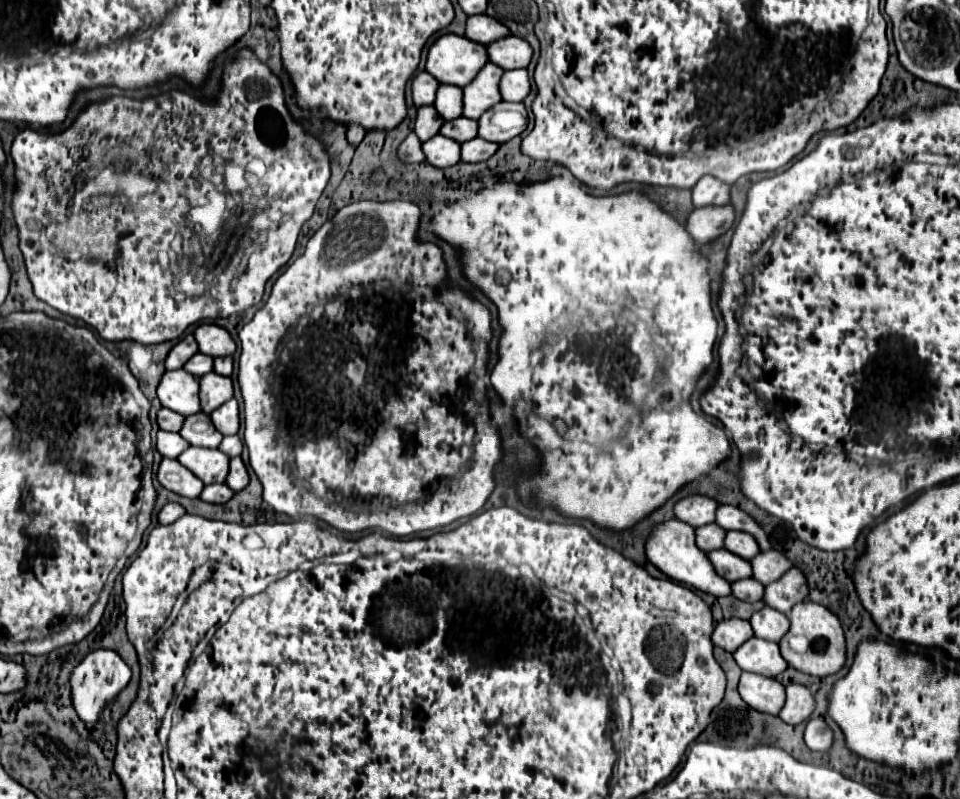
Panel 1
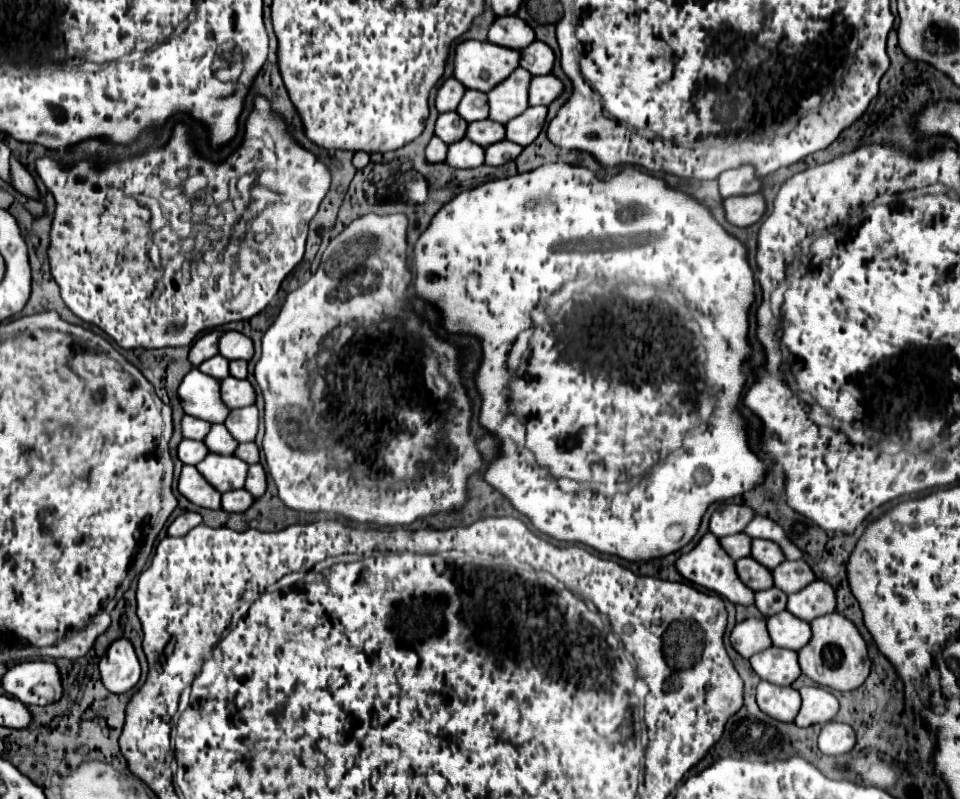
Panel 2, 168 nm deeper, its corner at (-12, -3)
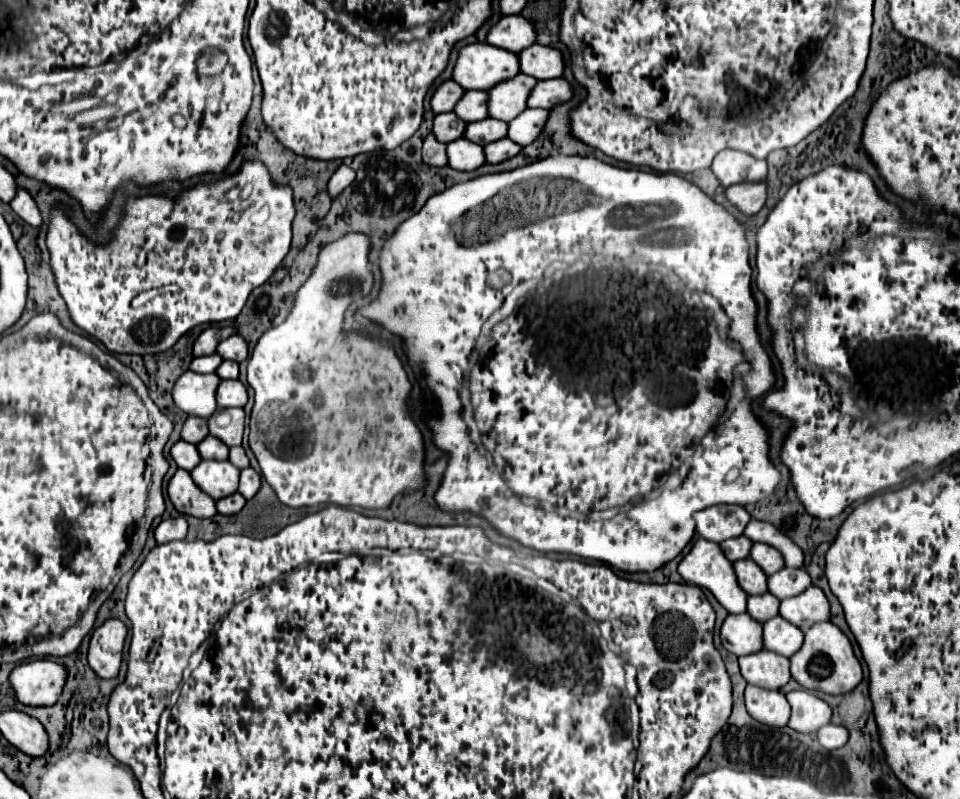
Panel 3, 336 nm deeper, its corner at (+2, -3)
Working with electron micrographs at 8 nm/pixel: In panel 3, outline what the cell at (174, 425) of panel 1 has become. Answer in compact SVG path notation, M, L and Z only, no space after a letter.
M190 416L190 418L184 422L182 440L190 442L190 444L200 444L206 436L208 436L208 428L206 428L206 420L204 420L204 418Z

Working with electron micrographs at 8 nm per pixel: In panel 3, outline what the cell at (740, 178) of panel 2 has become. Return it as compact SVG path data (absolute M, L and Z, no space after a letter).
M726 148L714 158L712 170L722 186L728 188L738 182L762 182L768 174L768 164L766 160L758 160L746 152Z

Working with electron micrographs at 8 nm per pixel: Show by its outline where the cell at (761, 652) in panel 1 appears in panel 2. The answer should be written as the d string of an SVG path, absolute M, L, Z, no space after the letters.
M770 646L760 654L754 654L750 658L750 664L762 680L778 686L790 686L800 676L800 666L796 658L798 654L794 650Z

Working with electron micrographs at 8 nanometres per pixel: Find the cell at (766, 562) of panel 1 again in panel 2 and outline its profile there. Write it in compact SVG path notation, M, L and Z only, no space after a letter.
M784 560L772 570L772 576L774 576L774 586L786 594L794 594L812 580L816 580L814 572L804 560Z

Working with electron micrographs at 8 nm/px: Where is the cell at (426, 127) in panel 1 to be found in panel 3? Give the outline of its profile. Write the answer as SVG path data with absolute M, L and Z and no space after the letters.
M448 112L448 114L438 114L434 118L434 128L432 132L438 136L440 142L452 142L452 140L458 140L466 130L466 122L460 120L460 130L458 130L458 116L454 112Z

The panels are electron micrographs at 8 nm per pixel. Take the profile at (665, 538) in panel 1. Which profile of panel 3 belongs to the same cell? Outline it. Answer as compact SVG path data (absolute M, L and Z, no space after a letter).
M698 538L694 542L694 546L692 546L692 552L688 552L684 556L684 560L680 562L678 572L680 572L680 576L688 584L694 584L694 586L700 586L700 588L710 590L714 594L714 598L730 614L742 614L742 612L746 612L746 598L748 598L748 594L738 586L738 580L736 580L736 574L734 574L734 566L730 564L730 560L726 560L720 544L710 542L710 540L704 540L704 538Z

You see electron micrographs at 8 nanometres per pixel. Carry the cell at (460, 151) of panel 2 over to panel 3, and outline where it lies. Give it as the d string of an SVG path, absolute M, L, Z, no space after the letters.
M458 138L448 144L448 166L454 170L476 170L486 162L484 148L470 142L468 138Z

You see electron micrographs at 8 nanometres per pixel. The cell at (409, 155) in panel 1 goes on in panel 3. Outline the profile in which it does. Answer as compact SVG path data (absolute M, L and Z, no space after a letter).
M428 134L424 140L424 148L422 148L422 160L428 166L446 166L448 164L446 144L438 142L434 134Z

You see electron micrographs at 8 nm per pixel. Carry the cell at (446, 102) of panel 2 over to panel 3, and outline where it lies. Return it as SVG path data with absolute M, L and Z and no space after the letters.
M446 80L432 96L432 110L434 114L442 114L442 112L452 112L454 106L458 104L458 100L464 96L464 88L458 86L454 80Z

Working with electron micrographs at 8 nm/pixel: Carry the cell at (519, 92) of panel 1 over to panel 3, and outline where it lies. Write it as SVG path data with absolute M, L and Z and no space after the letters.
M554 78L554 80L540 80L530 94L528 108L552 108L560 102L568 102L574 96L574 88L568 80L564 78Z

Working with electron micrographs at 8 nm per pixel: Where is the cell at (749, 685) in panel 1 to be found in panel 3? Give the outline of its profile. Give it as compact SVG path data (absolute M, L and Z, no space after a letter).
M746 686L746 708L754 720L782 728L790 718L790 704L778 690L764 690L758 686Z

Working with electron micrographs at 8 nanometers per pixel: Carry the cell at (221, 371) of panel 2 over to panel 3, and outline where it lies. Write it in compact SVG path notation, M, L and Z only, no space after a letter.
M210 354L210 356L200 356L200 358L194 358L192 364L190 364L190 370L194 372L200 372L200 374L210 374L210 372L216 372L216 368L222 364L222 356L218 354Z

